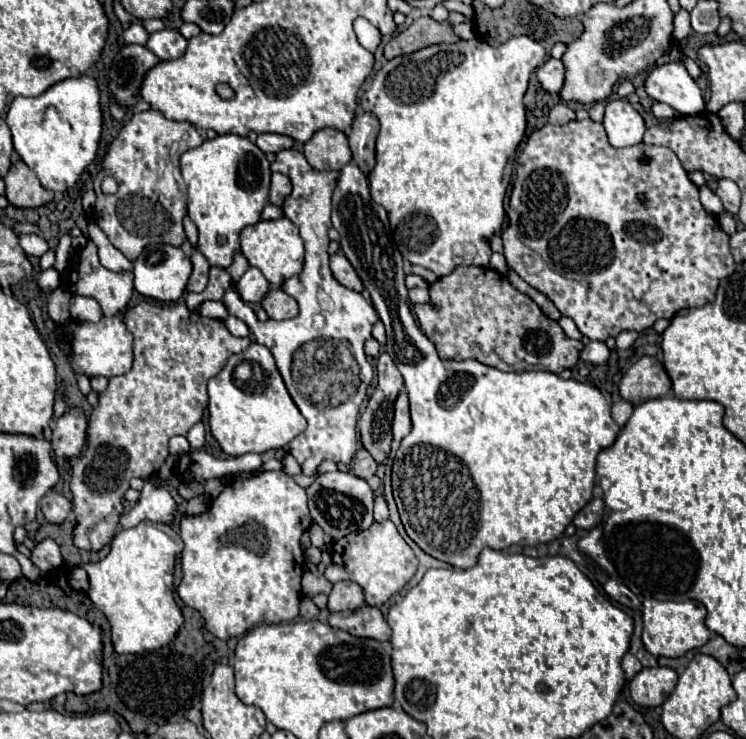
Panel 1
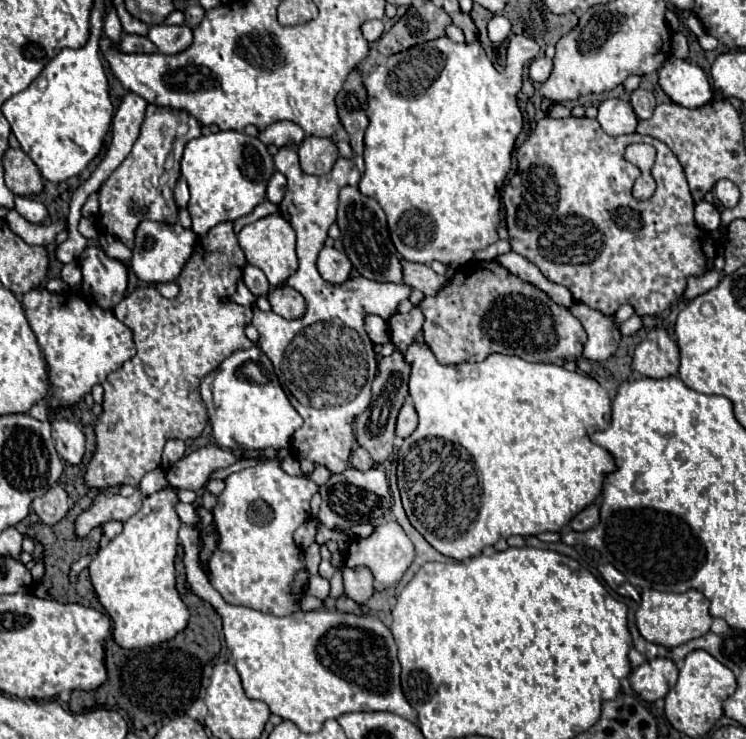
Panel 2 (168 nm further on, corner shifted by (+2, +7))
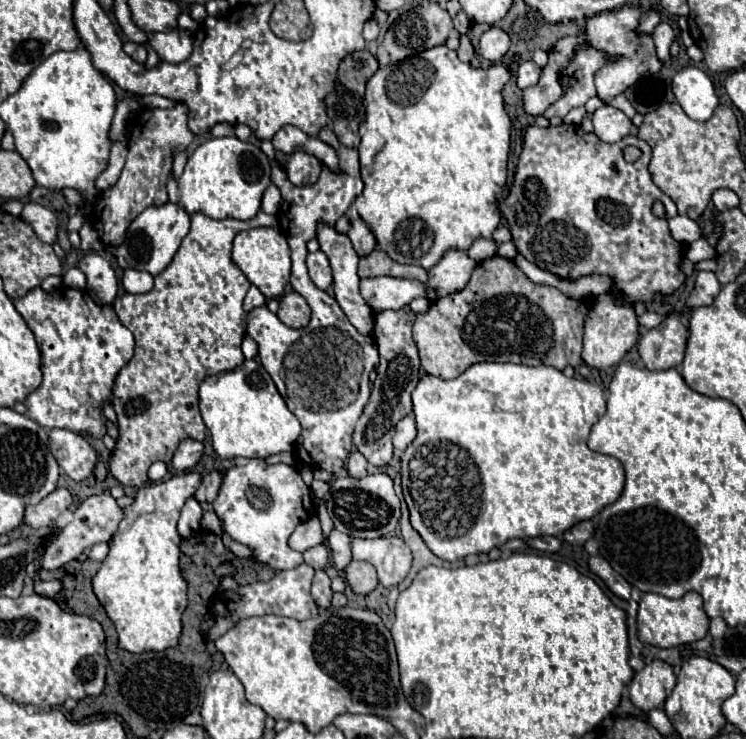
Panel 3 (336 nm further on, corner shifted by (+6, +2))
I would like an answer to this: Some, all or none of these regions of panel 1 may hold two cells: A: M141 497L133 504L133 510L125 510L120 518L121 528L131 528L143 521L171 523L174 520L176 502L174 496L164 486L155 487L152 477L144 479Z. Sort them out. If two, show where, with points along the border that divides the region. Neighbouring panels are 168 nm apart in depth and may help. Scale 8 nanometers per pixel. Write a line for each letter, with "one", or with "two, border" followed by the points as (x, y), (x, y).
A: one

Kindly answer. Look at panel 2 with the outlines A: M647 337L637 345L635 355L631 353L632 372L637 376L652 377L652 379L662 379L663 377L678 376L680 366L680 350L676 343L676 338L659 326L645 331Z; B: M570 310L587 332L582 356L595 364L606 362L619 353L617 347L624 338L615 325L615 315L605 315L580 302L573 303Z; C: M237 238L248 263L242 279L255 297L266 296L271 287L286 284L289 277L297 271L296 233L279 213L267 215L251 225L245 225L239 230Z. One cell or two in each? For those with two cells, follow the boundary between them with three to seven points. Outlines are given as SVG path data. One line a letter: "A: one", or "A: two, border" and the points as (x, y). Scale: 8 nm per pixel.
A: one
B: one
C: two, border (248, 264), (256, 266), (271, 286)

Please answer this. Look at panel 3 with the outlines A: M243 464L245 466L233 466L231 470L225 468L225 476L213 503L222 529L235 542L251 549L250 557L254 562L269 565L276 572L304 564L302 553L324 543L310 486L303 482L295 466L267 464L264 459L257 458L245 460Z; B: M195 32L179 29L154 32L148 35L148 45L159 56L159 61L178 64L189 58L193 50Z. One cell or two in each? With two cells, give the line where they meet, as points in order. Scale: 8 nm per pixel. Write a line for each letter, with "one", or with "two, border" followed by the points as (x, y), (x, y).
A: two, border (314, 515), (301, 521), (288, 537), (288, 544), (301, 553)
B: one

